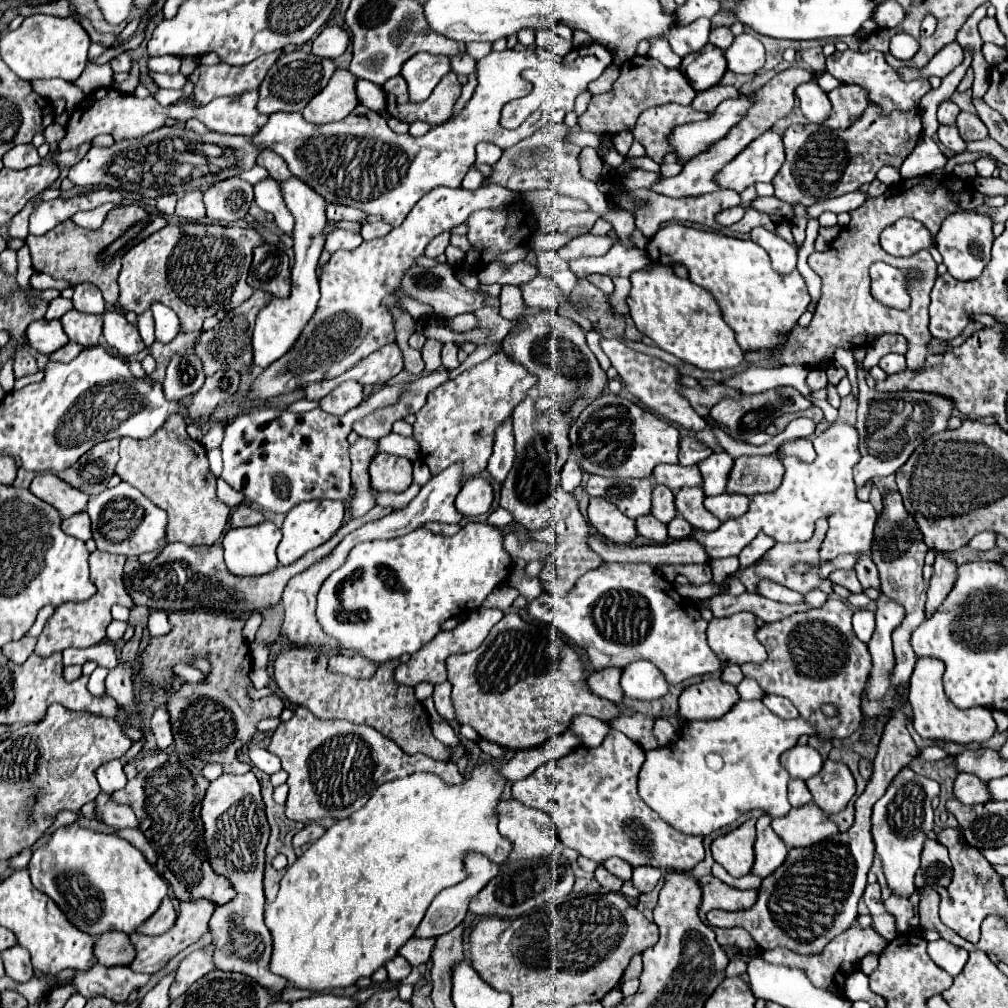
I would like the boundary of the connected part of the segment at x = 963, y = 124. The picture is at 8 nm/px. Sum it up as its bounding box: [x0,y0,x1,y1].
[956,112,988,142]

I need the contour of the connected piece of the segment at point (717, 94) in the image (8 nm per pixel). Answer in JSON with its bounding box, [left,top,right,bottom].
[692,84,738,114]

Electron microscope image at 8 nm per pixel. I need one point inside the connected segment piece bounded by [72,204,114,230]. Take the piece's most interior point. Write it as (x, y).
(91, 219)

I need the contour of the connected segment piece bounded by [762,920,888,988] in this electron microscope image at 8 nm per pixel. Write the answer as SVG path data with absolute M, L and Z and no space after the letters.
M854 920L850 924L850 928L846 932L842 932L838 938L830 940L824 948L824 952L820 954L814 954L814 956L802 956L802 954L796 954L788 948L782 948L782 946L776 946L772 950L766 950L762 952L762 958L770 964L782 964L782 966L790 966L790 968L800 968L802 972L806 972L806 976L810 978L810 982L818 988L834 988L834 974L840 972L842 966L854 966L856 962L860 962L866 954L880 954L880 950L886 948L888 942L882 940L882 936L878 936L872 928L862 928L858 924L858 920Z

